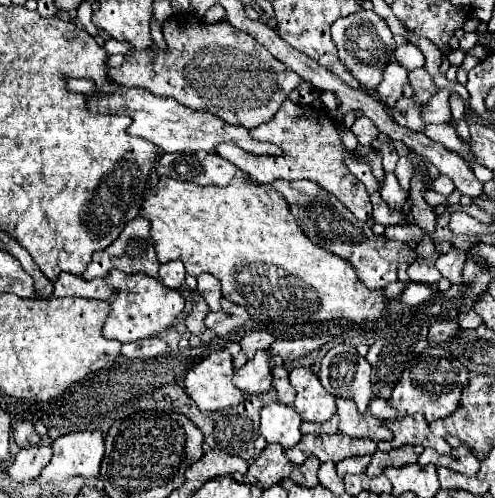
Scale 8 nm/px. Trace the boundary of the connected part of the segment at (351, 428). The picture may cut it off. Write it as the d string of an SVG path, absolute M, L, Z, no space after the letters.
M338 399L338 429L350 437L368 437L372 441L390 441L394 433L372 413L358 413L356 403L352 399Z

